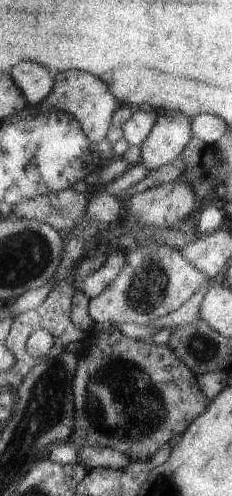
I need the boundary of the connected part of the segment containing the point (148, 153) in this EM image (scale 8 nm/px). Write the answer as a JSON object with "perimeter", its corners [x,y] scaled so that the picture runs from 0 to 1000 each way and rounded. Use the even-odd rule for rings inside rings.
{"perimeter":[[[746,226],[690,228],[681,250],[608,294],[599,325],[642,343],[677,343],[754,327],[841,274],[828,270],[828,238]]]}

